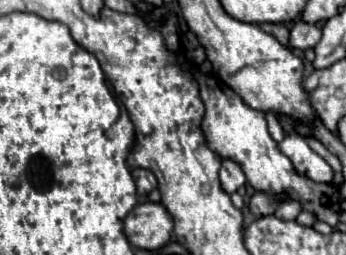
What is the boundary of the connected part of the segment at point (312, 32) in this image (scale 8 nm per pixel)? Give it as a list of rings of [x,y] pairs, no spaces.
[[[296,21],[290,31],[290,49],[310,49],[314,47],[322,37],[322,31],[316,25],[310,25],[306,21]]]

